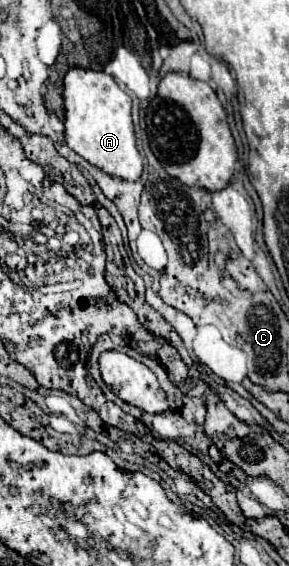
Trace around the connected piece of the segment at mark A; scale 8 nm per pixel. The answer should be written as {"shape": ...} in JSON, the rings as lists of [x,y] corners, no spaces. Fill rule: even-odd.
{"shape":[[[72,68],[64,78],[64,138],[66,144],[110,176],[136,182],[142,174],[142,158],[136,150],[134,126],[130,118],[130,96],[106,72]]]}

